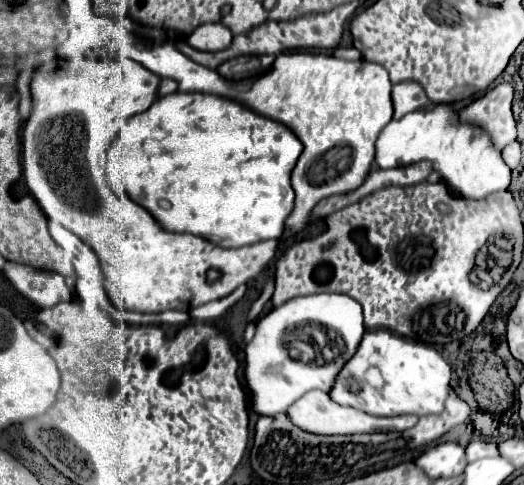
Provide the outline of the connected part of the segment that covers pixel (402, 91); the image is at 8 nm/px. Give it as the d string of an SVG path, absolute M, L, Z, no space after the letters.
M415 82L395 84L393 92L391 92L391 98L393 98L393 108L395 108L393 118L401 118L403 114L409 114L417 108L423 108L425 104L431 106L431 100L427 100L423 88Z

